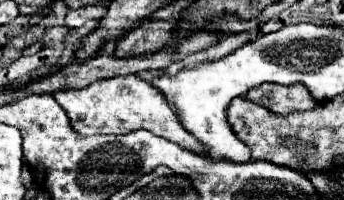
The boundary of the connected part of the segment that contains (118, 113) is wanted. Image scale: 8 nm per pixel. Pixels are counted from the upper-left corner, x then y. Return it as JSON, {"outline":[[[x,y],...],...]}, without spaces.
{"outline":[[[114,76],[106,80],[96,80],[94,84],[86,88],[66,88],[54,92],[54,98],[58,104],[66,110],[70,124],[76,132],[82,132],[84,136],[90,134],[126,134],[134,130],[150,130],[156,136],[162,136],[166,140],[176,142],[180,148],[186,148],[194,154],[202,156],[202,144],[190,136],[190,132],[184,130],[184,126],[178,122],[174,110],[162,96],[158,88],[154,88],[150,82],[142,80],[140,76]]]}

